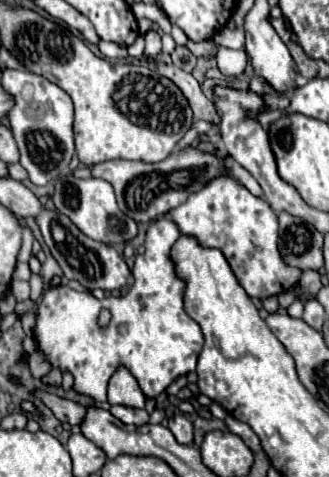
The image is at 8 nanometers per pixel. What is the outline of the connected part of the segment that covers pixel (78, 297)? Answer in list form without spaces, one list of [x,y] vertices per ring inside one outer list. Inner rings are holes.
[[[160,218],[150,224],[144,242],[144,254],[138,254],[132,268],[132,286],[124,296],[98,300],[88,292],[54,286],[44,292],[36,308],[34,340],[44,358],[58,370],[74,376],[74,390],[96,402],[106,402],[106,386],[114,370],[122,364],[138,380],[146,398],[162,394],[178,376],[196,370],[198,354],[204,346],[200,326],[184,312],[184,282],[174,274],[170,246],[180,232],[174,222]],[[102,308],[112,312],[106,330],[98,328]]]

